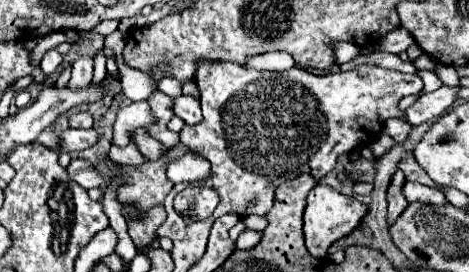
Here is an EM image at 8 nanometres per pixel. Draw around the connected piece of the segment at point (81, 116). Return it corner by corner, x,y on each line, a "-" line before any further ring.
75,113
69,117
69,127
73,129
91,129
93,117
89,113

